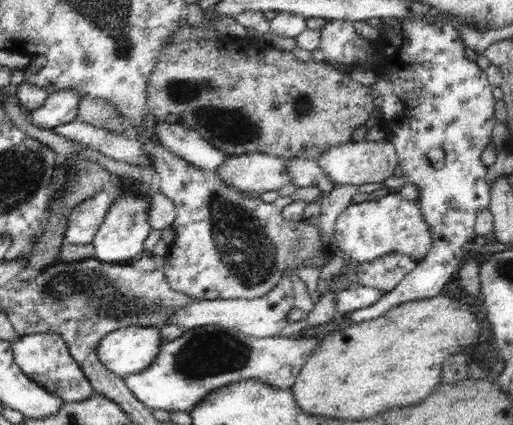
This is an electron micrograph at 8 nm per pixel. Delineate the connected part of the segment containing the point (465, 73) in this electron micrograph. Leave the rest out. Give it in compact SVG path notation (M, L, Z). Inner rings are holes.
M416 17L416 18L389 18L385 19L385 30L377 29L379 31L377 38L371 41L375 45L377 51L377 64L371 64L375 68L377 74L377 81L370 87L373 89L374 94L374 105L379 111L379 126L387 132L387 138L395 145L396 153L398 157L398 163L401 163L402 176L405 183L413 184L417 188L421 189L419 196L416 199L419 203L419 208L425 217L425 222L429 225L429 233L433 237L431 248L429 252L422 258L408 275L403 277L403 280L393 290L387 291L379 300L367 308L361 308L353 312L349 312L348 317L351 322L360 323L365 322L385 314L391 308L395 306L401 306L405 302L413 302L413 300L425 300L441 294L441 290L445 288L445 284L449 282L449 278L453 276L453 272L458 270L461 263L465 260L465 253L468 251L463 250L463 246L467 242L473 242L477 237L475 235L475 217L478 210L489 210L490 208L490 187L486 183L485 175L487 172L487 166L483 166L481 163L481 154L488 144L492 143L491 130L493 124L495 124L496 116L494 113L495 98L493 97L493 85L487 80L485 71L477 64L477 61L468 60L465 57L465 43L460 37L458 32L459 27L453 23L447 21L437 22L427 19L427 17Z

